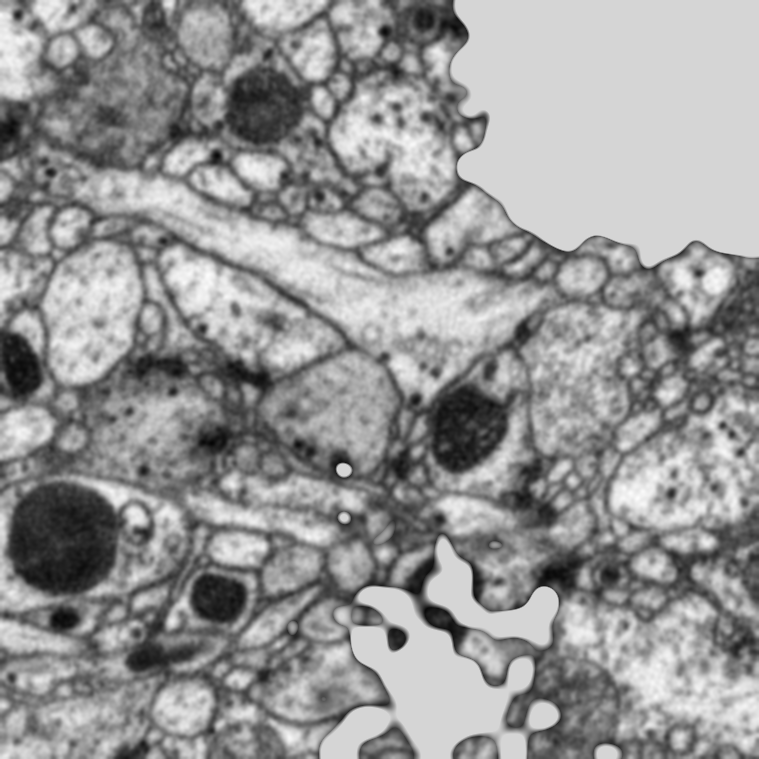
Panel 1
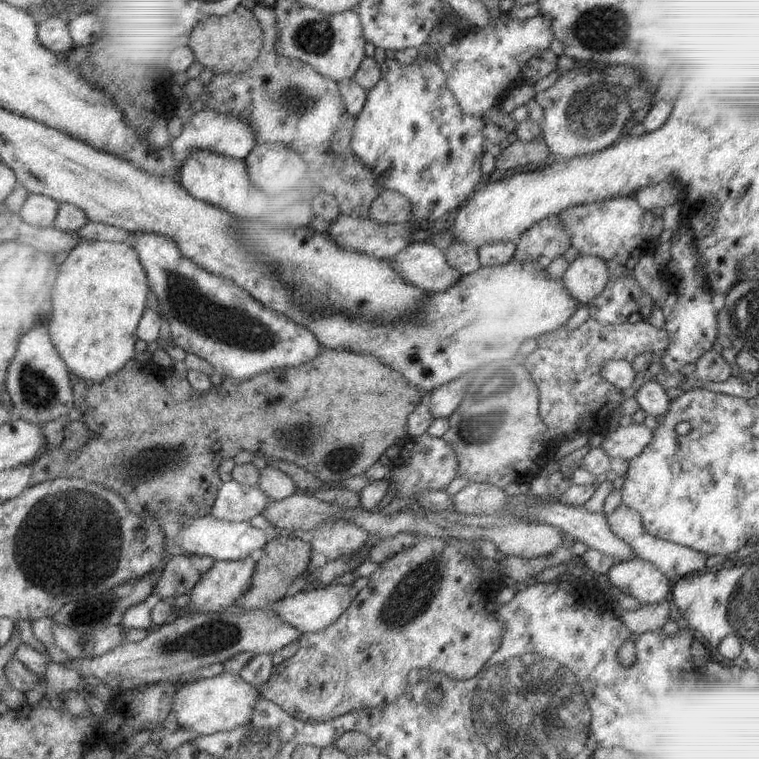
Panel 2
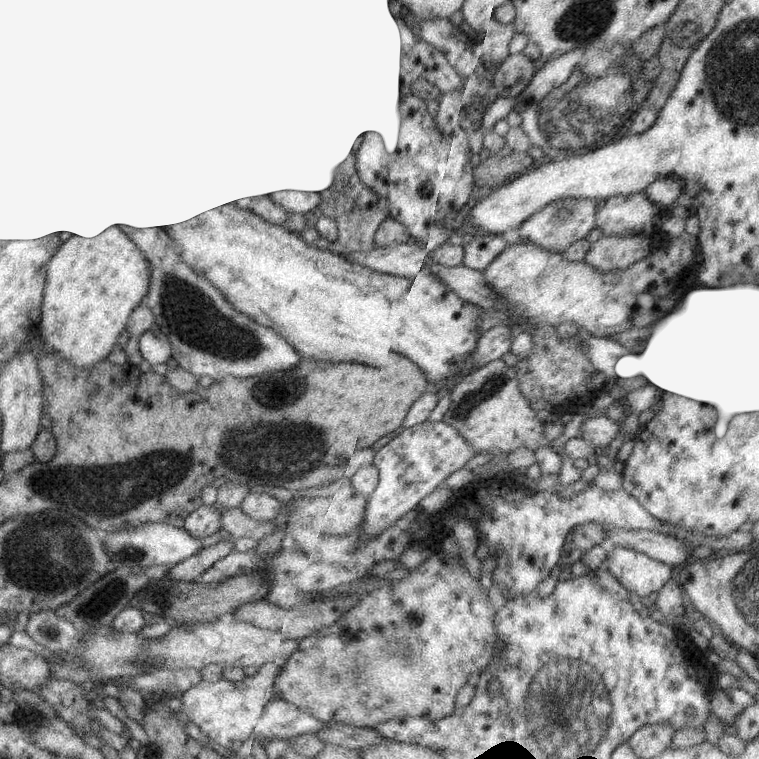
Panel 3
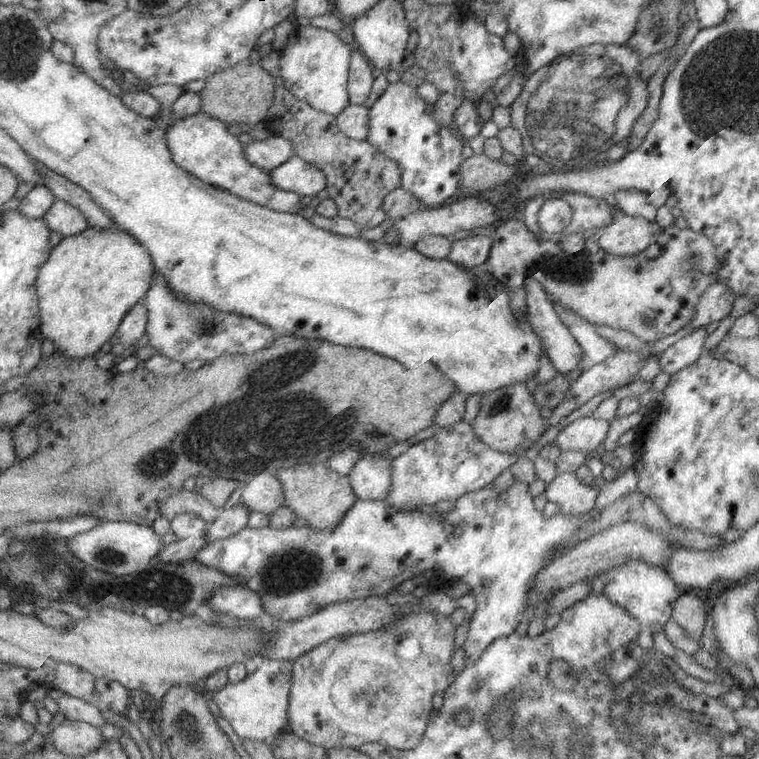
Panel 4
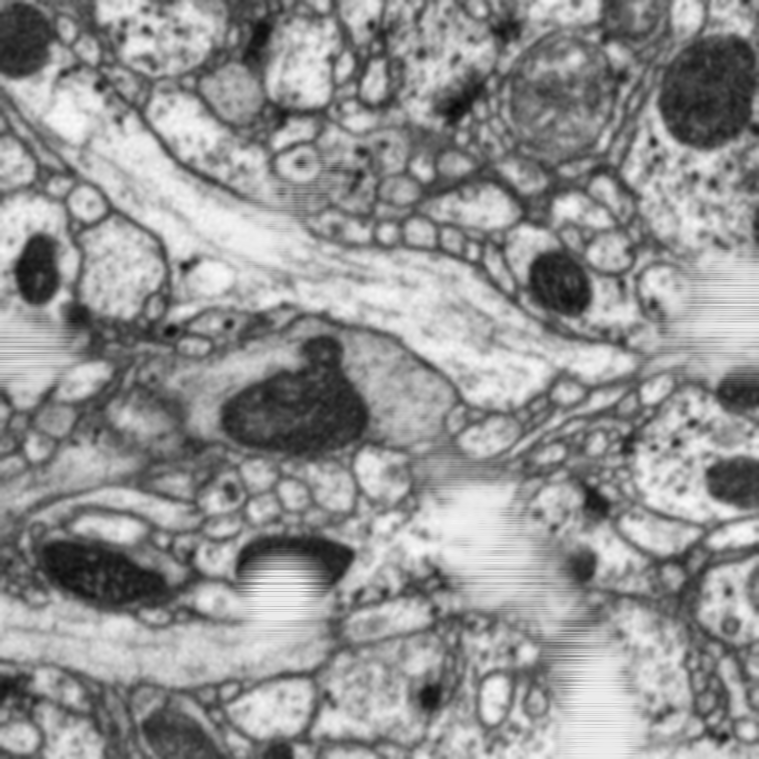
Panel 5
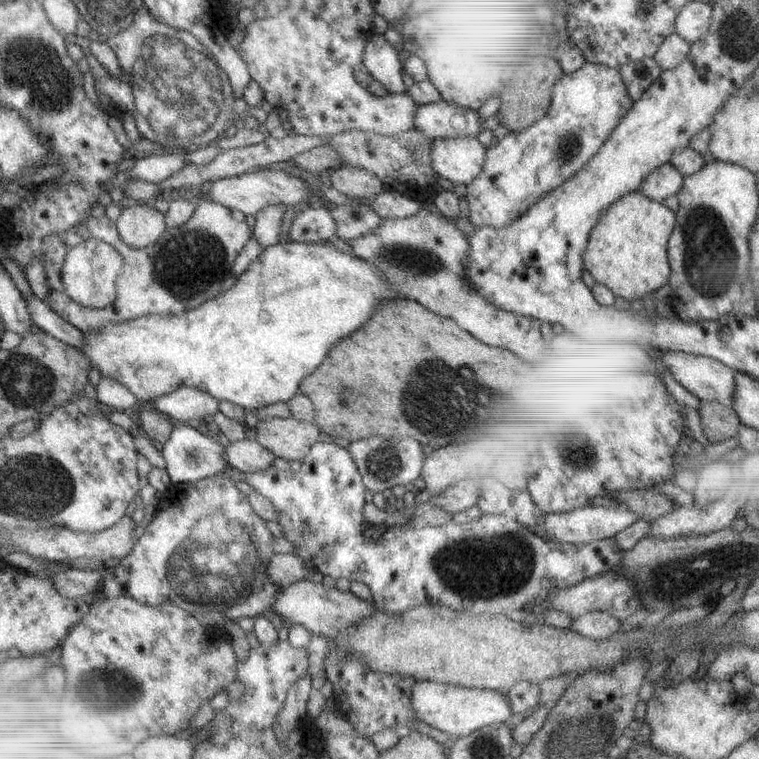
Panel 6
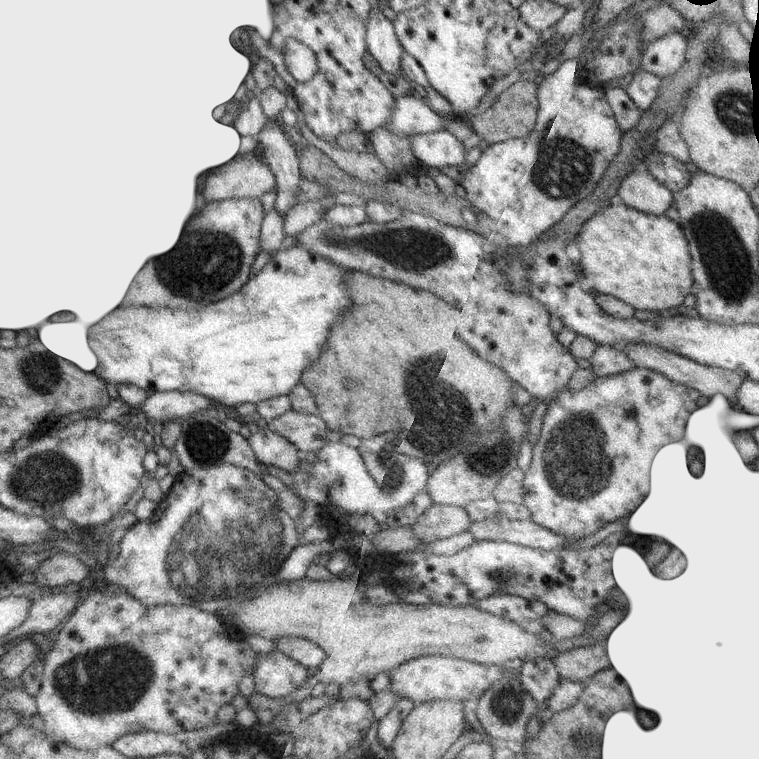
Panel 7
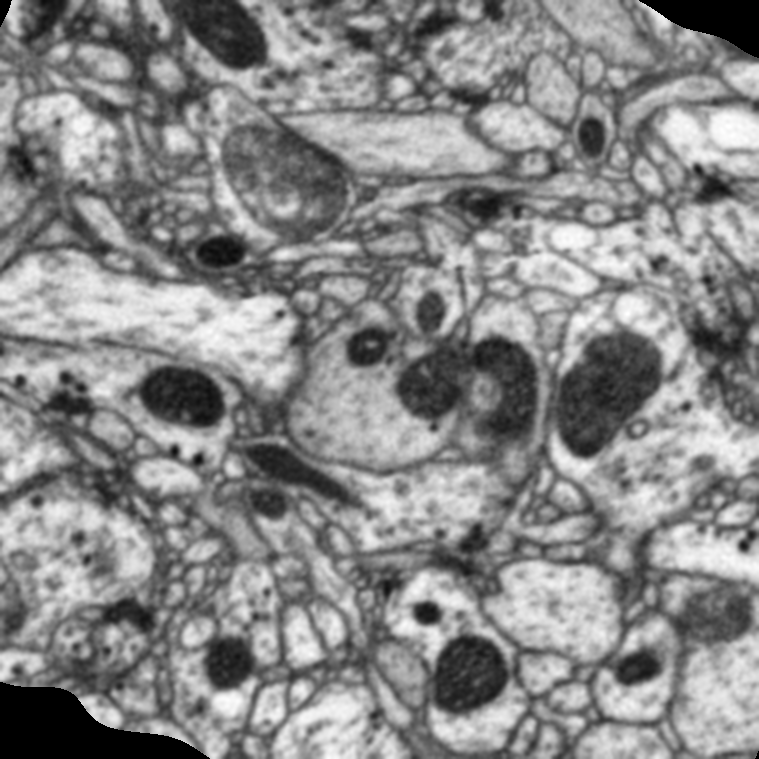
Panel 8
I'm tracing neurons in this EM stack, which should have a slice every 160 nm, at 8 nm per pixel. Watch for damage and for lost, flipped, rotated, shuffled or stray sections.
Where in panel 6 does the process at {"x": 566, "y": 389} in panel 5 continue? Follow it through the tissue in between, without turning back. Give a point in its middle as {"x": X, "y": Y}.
{"x": 186, "y": 404}

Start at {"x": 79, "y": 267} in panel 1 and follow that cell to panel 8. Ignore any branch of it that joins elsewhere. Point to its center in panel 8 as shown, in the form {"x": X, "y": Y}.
{"x": 563, "y": 606}

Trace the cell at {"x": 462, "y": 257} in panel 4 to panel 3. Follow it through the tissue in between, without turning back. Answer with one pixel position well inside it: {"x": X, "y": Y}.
{"x": 478, "y": 253}

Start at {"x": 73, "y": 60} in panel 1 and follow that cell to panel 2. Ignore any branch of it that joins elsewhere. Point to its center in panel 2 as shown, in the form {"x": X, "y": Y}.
{"x": 54, "y": 31}

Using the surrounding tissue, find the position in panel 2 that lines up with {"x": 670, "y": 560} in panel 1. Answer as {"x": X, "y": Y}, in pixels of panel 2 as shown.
{"x": 668, "y": 579}

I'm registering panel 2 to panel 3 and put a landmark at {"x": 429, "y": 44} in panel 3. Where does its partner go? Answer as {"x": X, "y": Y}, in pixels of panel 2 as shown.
{"x": 442, "y": 5}

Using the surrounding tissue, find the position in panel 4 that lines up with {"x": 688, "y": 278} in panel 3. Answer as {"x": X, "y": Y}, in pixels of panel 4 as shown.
{"x": 691, "y": 277}

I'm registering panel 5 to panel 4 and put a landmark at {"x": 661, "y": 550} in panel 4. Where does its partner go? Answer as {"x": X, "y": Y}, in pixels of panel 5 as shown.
{"x": 646, "y": 536}

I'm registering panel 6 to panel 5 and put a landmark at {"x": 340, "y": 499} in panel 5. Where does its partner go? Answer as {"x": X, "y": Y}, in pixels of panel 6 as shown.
{"x": 430, "y": 494}

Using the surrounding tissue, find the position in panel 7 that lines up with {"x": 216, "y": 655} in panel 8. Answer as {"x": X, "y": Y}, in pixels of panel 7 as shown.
{"x": 322, "y": 46}

